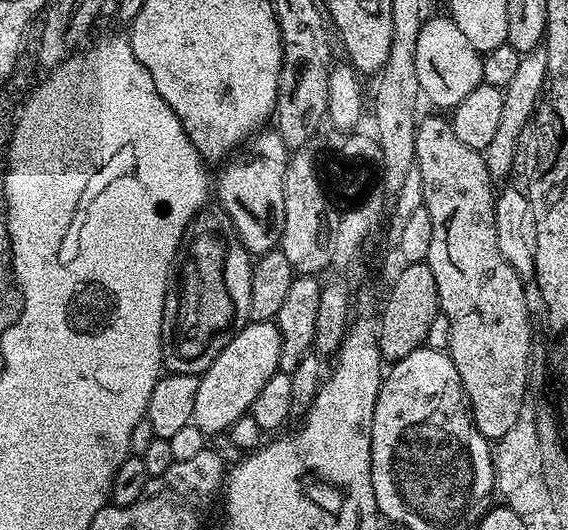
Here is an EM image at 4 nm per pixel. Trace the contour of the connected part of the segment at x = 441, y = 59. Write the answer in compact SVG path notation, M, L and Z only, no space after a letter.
M450 16L429 17L423 21L416 40L415 64L421 95L426 100L428 98L438 110L456 108L459 102L483 83L483 55L474 50Z

